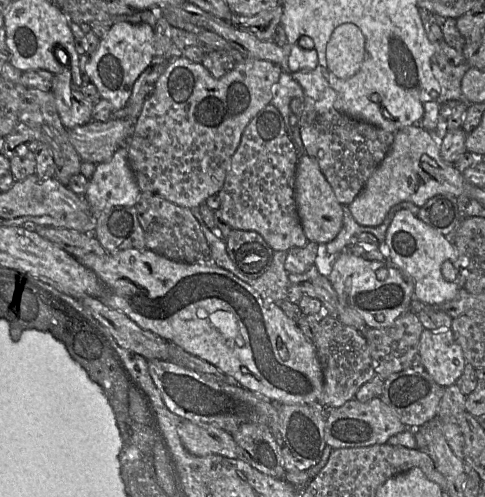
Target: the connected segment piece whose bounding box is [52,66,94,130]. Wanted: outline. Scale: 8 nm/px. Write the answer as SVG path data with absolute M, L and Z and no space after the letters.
M68 66L55 75L52 92L58 114L67 130L92 121L94 103L89 101L73 83L72 72Z

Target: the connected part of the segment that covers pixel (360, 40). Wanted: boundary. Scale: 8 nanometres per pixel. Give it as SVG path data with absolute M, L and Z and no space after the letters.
M351 22L338 25L326 47L329 70L340 79L349 79L359 71L364 56L365 37L361 29Z

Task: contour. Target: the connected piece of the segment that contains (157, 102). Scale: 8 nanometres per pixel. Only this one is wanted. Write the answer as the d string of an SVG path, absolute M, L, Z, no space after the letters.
M181 56L172 62L155 83L155 92L144 101L128 141L128 162L141 192L155 193L185 208L198 208L223 187L231 159L249 122L270 104L282 69L268 60L245 58L220 78L213 77L202 63Z

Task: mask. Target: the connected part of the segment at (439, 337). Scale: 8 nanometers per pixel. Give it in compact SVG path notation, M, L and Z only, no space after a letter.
M424 328L418 353L424 369L443 388L456 384L467 363L451 328Z

